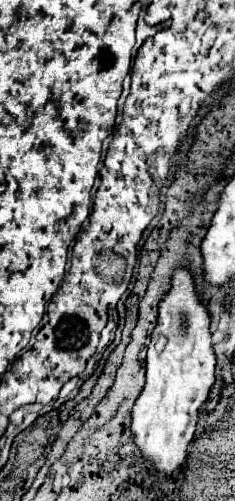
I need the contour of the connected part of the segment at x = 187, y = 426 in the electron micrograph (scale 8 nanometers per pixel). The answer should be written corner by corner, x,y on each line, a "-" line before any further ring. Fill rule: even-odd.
189,266
175,268
171,276
171,288
159,302
159,320
147,350
147,384
133,406
133,424
131,424
135,446
141,450
145,458
149,458
157,466
159,472
167,476
173,474
173,470
177,470
181,462
187,458
187,446
195,434
199,408
207,400
209,388
213,386
215,380
215,352
209,326
211,326
211,314
207,304
195,290
191,268

